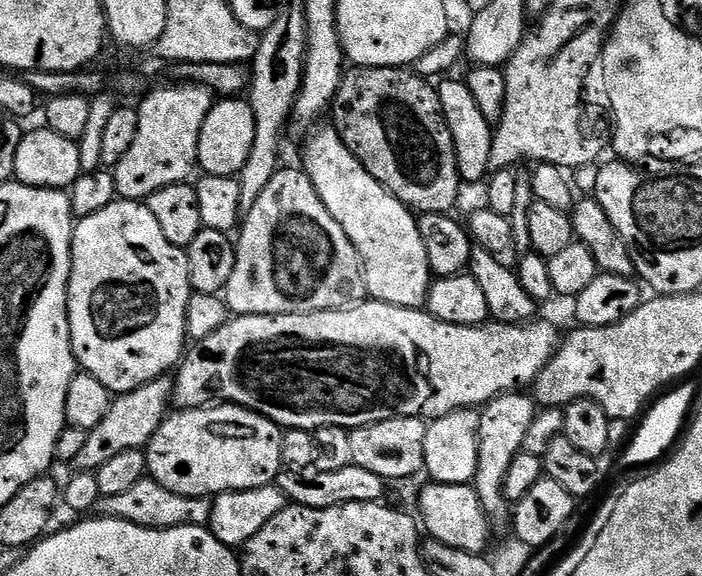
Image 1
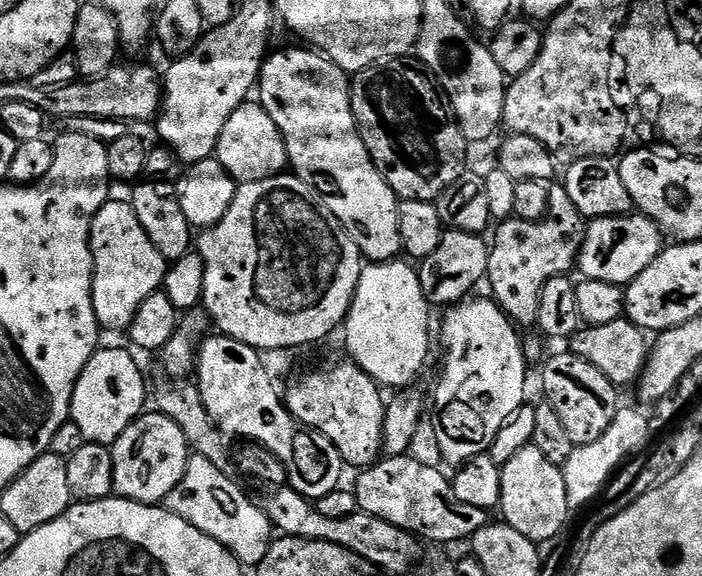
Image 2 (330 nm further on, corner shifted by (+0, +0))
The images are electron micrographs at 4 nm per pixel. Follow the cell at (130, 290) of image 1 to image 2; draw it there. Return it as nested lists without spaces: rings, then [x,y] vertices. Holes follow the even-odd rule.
[[[112,198],[103,204],[92,219],[92,301],[101,329],[127,330],[134,322],[134,314],[138,314],[138,306],[150,294],[161,291],[168,265],[154,242],[146,238],[131,203]]]

